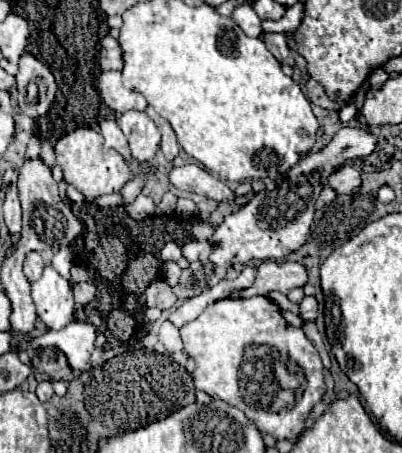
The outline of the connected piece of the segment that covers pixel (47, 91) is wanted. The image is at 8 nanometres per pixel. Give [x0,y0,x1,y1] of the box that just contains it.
[17,54,57,118]

